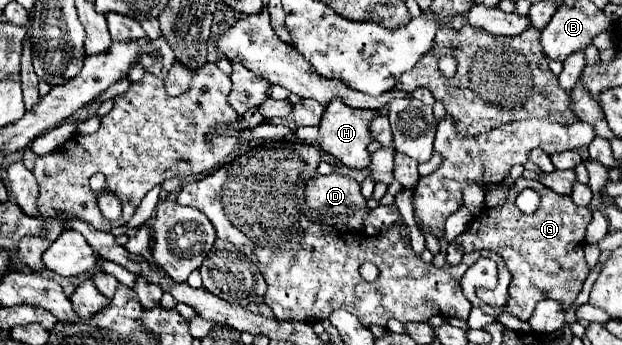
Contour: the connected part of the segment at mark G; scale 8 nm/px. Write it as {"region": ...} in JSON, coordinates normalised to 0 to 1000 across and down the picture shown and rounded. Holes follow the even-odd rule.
{"region":[[[836,513],[830,536],[820,554],[820,571],[810,594],[794,606],[778,606],[768,629],[762,629],[752,652],[752,664],[733,693],[736,710],[743,710],[746,733],[765,728],[765,722],[785,722],[801,733],[820,791],[820,861],[810,890],[788,890],[777,878],[765,855],[765,835],[793,835],[799,823],[799,768],[791,751],[772,745],[743,803],[743,849],[756,872],[760,890],[772,890],[775,901],[799,919],[807,904],[820,907],[839,930],[849,930],[855,919],[855,901],[865,872],[871,867],[891,867],[907,884],[907,896],[916,890],[916,878],[929,861],[936,838],[936,814],[945,803],[949,780],[939,751],[939,670],[952,635],[952,612],[945,600],[929,600],[916,565],[897,565],[887,548],[875,542],[871,530],[859,519]],[[839,548],[859,548],[868,565],[868,600],[855,623],[842,623],[830,594],[826,577]]]}

